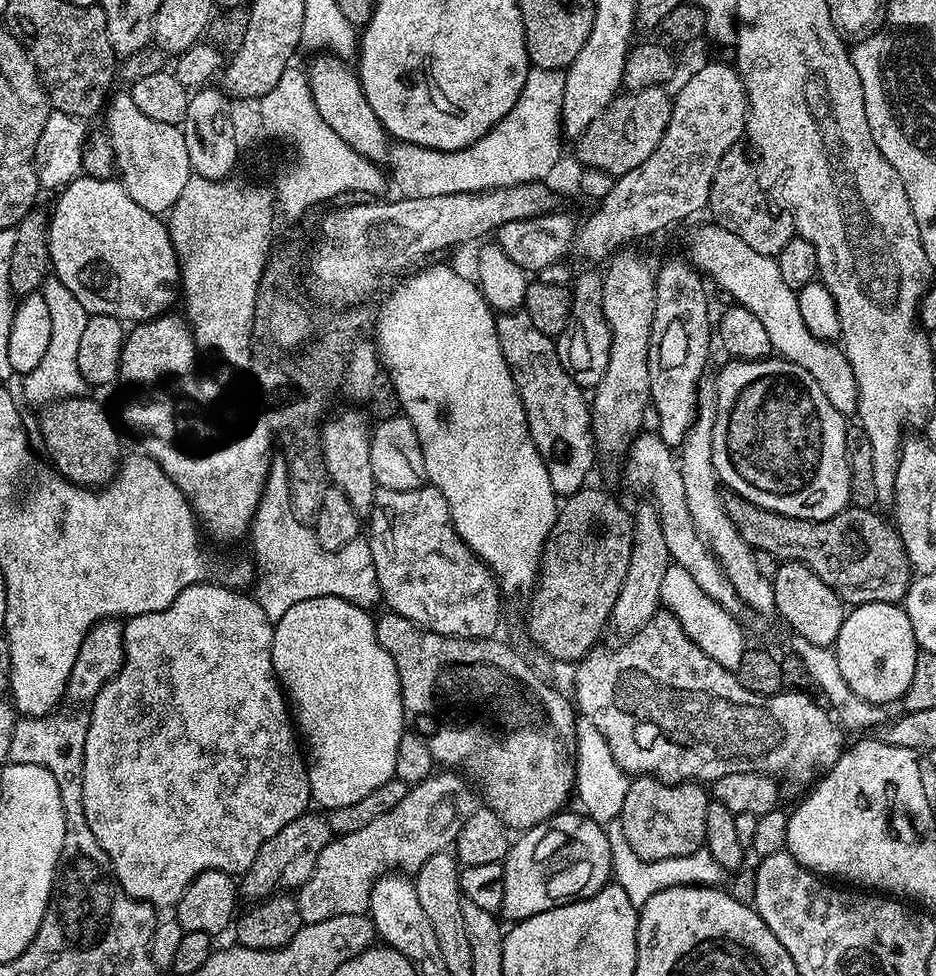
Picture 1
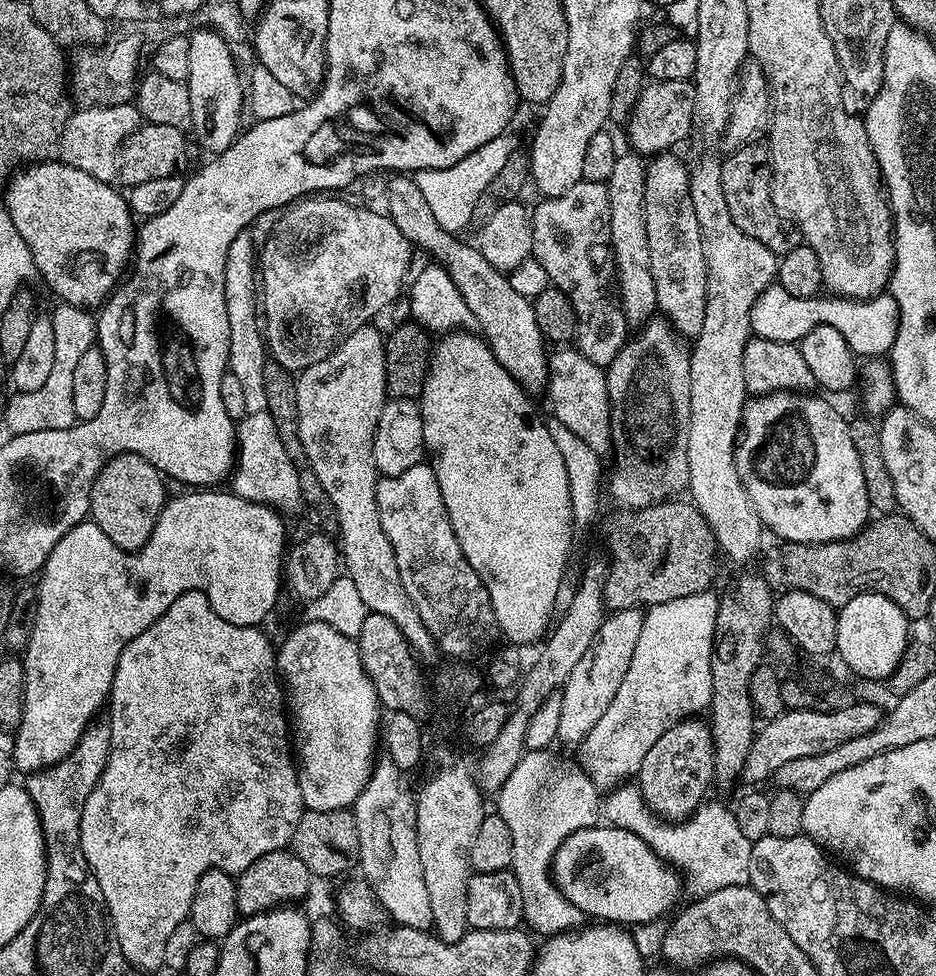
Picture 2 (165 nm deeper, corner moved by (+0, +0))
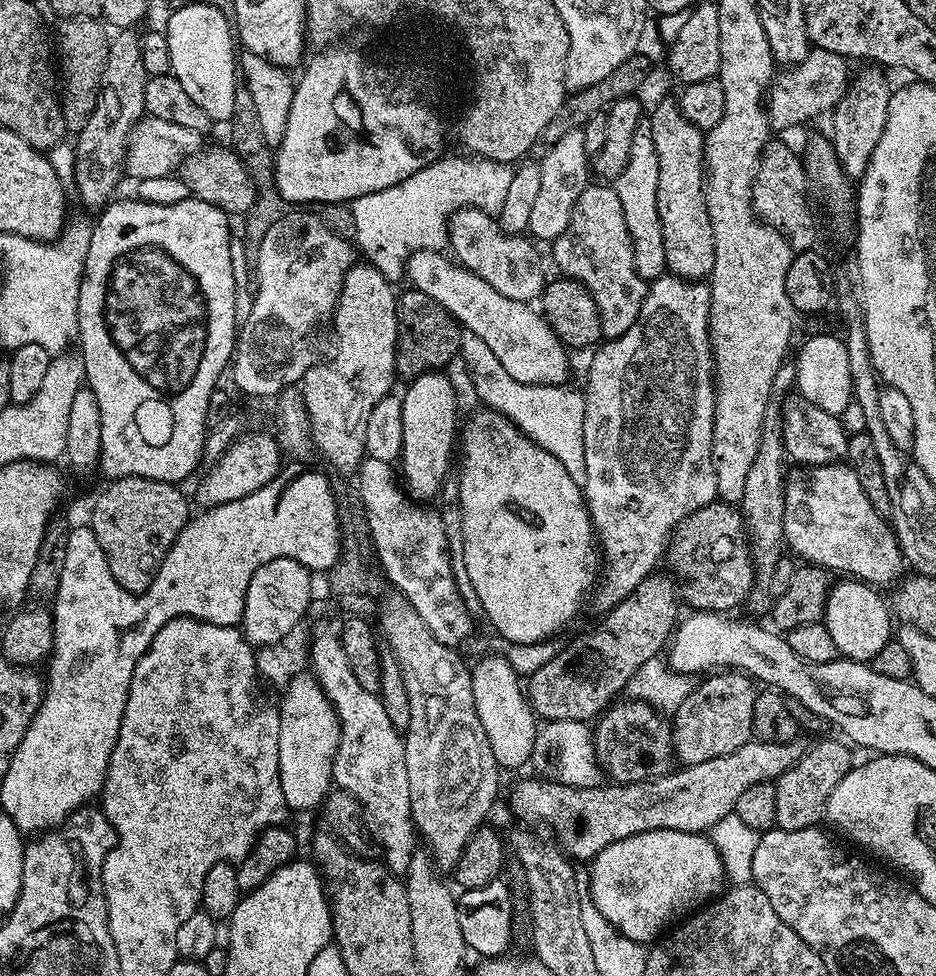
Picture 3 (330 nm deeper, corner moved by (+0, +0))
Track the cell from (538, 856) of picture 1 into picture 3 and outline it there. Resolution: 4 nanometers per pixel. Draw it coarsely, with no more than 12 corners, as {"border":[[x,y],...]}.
{"border":[[650,830],[590,861],[594,906],[641,946],[726,888],[699,832]]}

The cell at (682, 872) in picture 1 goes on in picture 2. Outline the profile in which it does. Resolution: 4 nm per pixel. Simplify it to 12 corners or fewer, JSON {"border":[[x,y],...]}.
{"border":[[625,782],[602,800],[682,870],[693,897],[748,884],[753,841],[731,807],[705,802],[665,820]]}

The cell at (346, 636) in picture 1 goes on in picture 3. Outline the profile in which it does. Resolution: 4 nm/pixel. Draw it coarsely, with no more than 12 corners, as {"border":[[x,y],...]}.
{"border":[[311,671],[278,704],[278,778],[293,813],[334,784],[340,724]]}

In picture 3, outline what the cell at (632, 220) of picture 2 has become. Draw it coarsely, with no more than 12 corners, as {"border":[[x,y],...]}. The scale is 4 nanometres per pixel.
{"border":[[652,125],[634,130],[614,181],[634,250],[649,282],[668,272],[658,218],[658,150]]}

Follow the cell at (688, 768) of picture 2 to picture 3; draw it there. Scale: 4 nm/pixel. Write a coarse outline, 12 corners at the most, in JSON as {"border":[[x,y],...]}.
{"border":[[739,670],[701,680],[670,720],[684,766],[753,739],[758,688]]}

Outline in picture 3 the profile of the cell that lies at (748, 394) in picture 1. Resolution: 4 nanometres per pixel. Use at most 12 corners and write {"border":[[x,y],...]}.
{"border":[[844,462],[791,473],[785,545],[873,586],[905,571]]}

